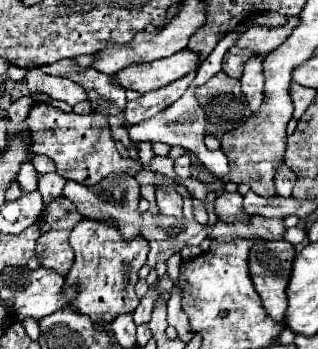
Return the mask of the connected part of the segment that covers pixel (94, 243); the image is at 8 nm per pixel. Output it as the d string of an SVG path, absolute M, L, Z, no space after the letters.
M81 218L69 236L69 244L75 250L75 262L67 274L67 282L79 288L77 298L71 302L73 308L87 314L93 322L111 322L117 314L133 312L139 304L139 298L135 296L137 272L147 260L149 242L141 236L131 242L123 242L115 222Z

